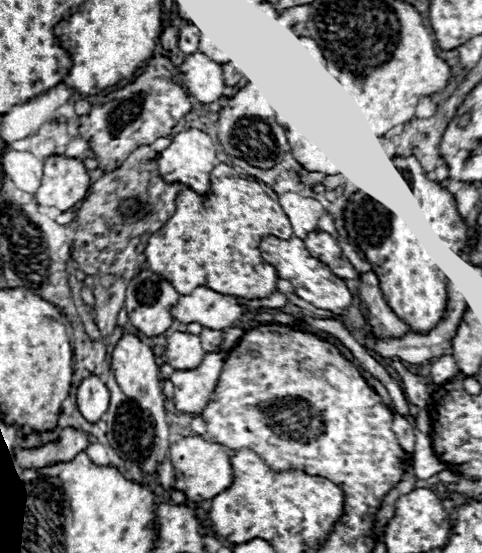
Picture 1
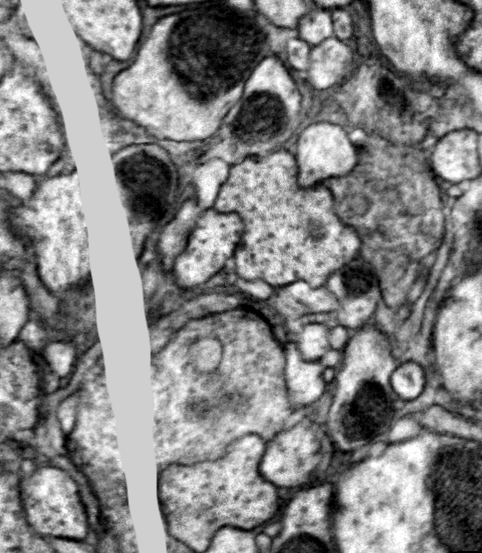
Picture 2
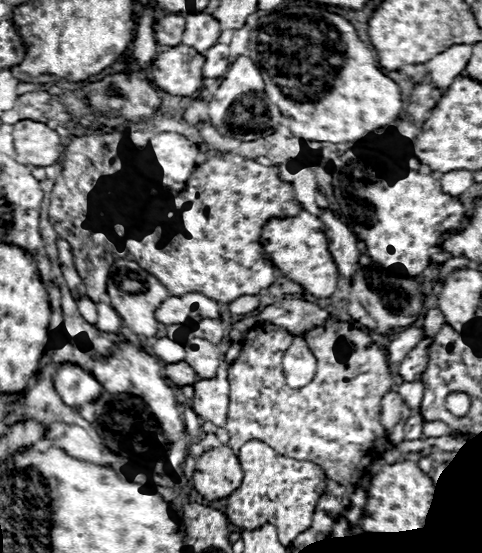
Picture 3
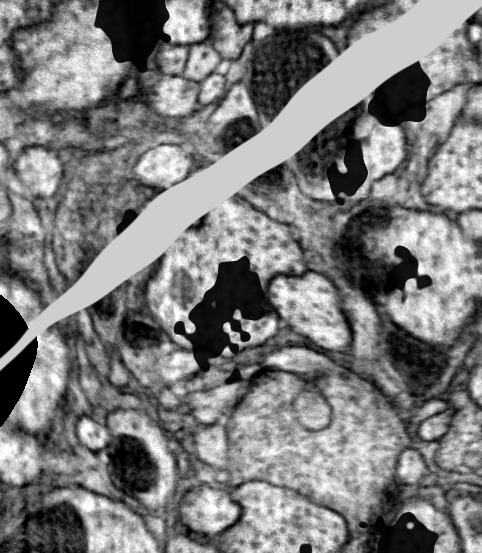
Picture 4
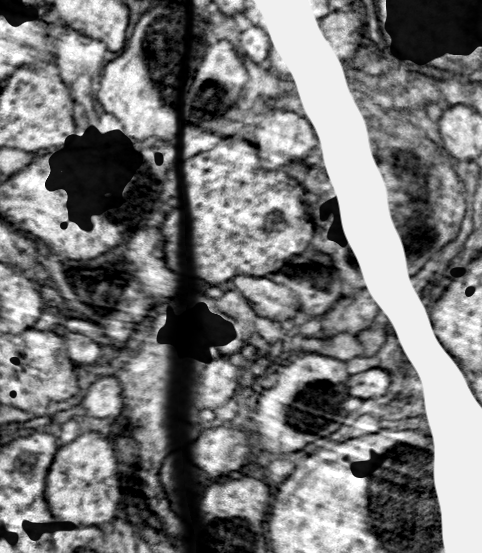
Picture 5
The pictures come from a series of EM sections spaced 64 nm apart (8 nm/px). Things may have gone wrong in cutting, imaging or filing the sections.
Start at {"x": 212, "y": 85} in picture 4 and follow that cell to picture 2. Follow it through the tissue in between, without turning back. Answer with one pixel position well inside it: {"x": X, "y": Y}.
{"x": 299, "y": 53}

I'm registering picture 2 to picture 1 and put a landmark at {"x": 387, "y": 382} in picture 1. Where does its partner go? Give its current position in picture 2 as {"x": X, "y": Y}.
{"x": 91, "y": 358}

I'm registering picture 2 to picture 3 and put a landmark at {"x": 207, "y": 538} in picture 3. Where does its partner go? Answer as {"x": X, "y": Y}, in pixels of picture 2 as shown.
{"x": 304, "y": 523}

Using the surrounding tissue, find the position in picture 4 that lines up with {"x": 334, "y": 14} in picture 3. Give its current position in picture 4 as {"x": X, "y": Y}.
{"x": 317, "y": 33}

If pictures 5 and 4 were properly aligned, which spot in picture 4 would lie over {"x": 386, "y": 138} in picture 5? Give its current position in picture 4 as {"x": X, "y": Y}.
{"x": 111, "y": 175}

